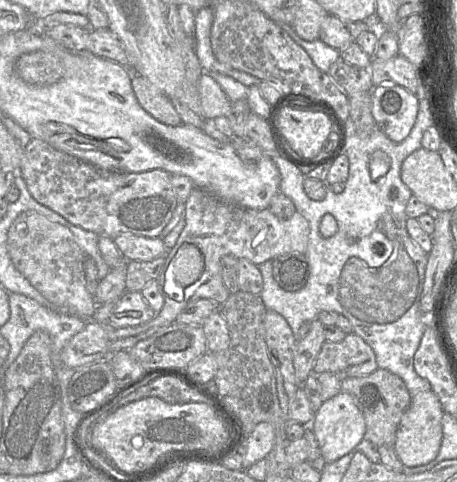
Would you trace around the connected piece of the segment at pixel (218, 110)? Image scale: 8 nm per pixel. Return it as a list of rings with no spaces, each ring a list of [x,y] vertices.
[[[203,72],[198,81],[198,91],[205,119],[227,116],[231,101],[212,74]]]

